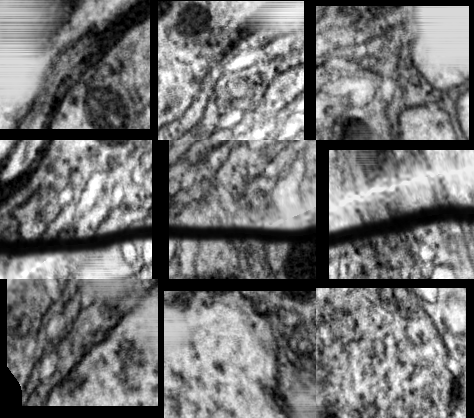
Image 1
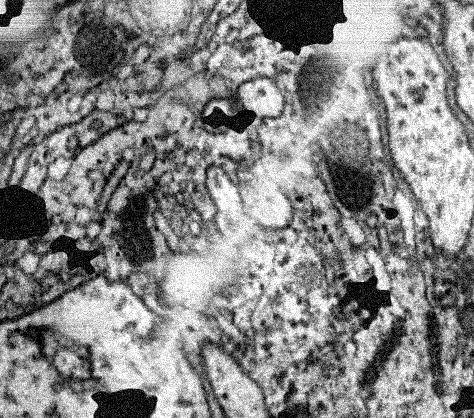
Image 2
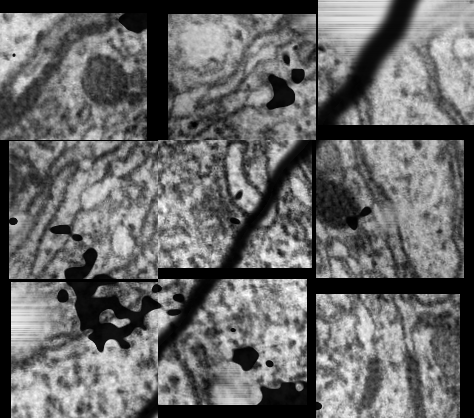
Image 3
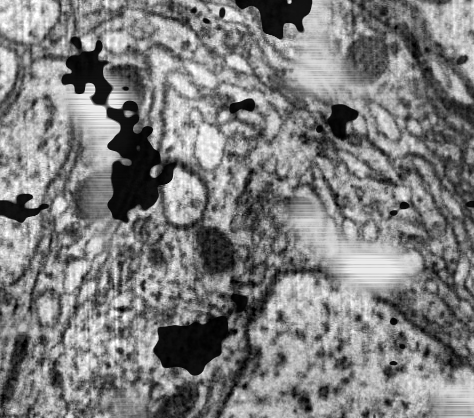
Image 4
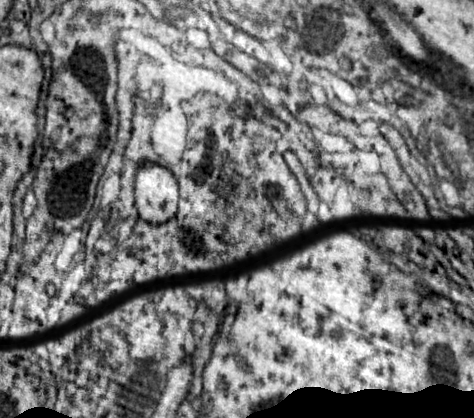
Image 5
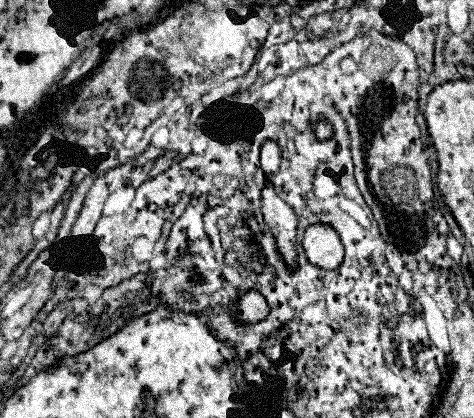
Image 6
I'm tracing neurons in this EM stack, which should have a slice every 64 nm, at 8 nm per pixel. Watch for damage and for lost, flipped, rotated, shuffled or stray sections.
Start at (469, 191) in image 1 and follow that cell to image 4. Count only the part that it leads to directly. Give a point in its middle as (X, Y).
(26, 149)

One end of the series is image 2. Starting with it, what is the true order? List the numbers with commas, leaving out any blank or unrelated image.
2, 6, 3, 5, 4, 1

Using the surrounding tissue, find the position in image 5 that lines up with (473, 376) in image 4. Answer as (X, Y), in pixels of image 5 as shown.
(451, 310)

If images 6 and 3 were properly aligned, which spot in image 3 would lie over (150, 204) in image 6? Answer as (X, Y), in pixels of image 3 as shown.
(128, 195)

